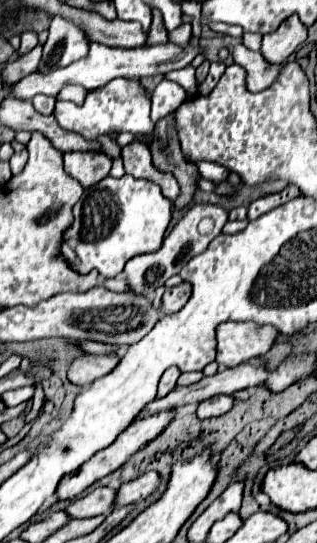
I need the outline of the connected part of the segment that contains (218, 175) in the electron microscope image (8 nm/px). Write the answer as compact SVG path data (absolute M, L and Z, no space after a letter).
M187 160L187 162L195 164L201 172L201 176L214 183L226 181L229 176L229 171L219 164L206 161L195 162L195 160Z

